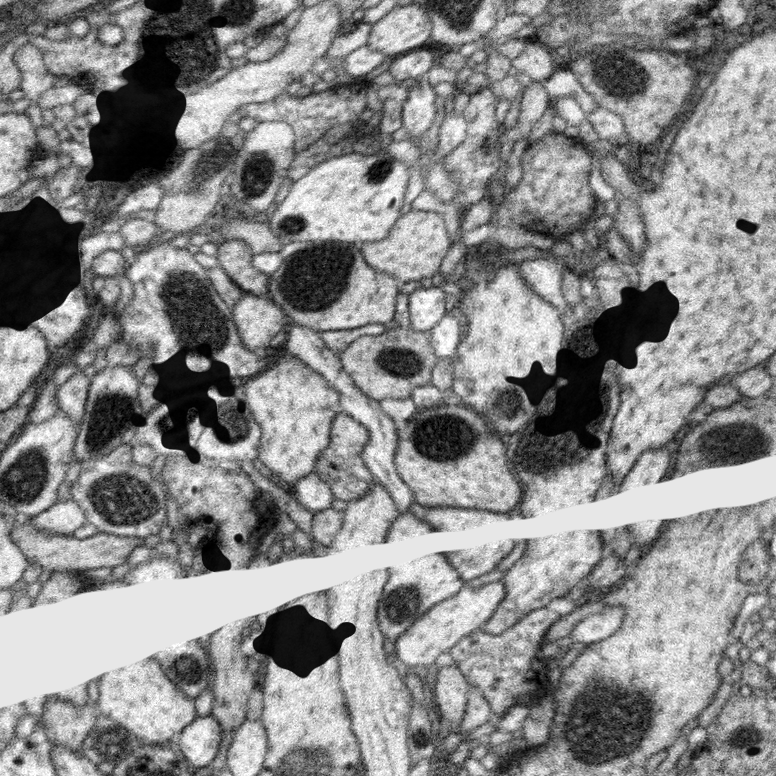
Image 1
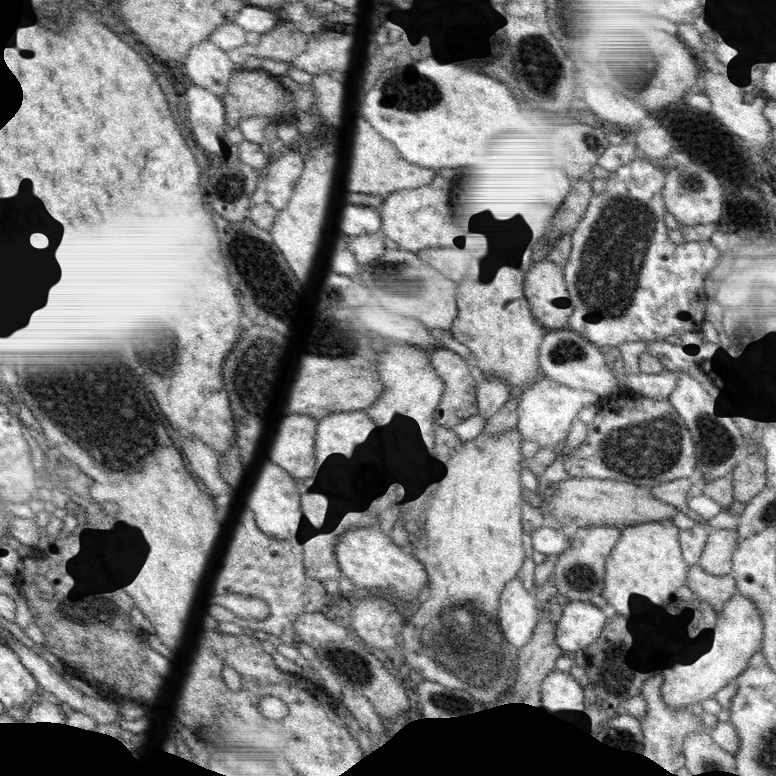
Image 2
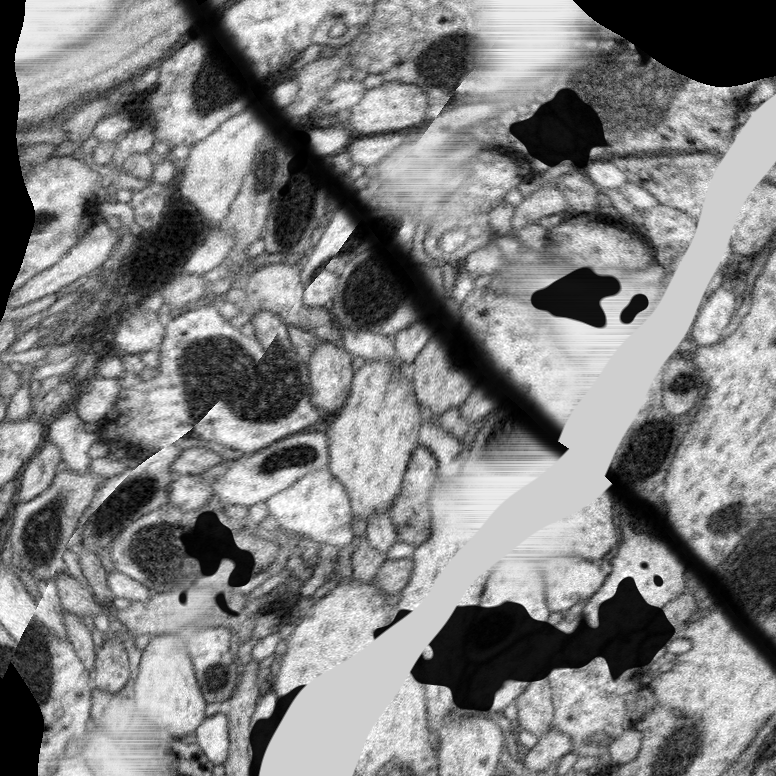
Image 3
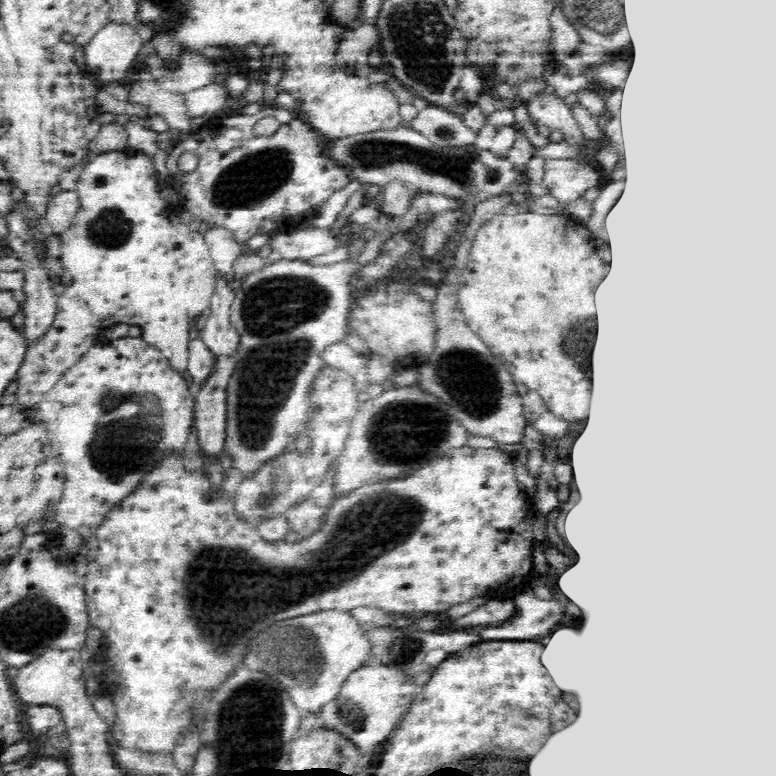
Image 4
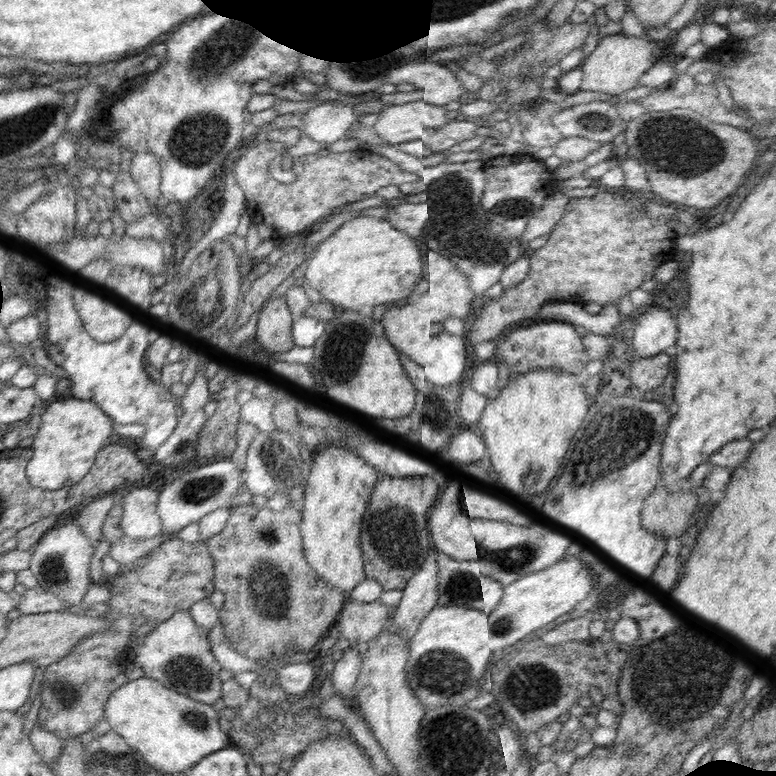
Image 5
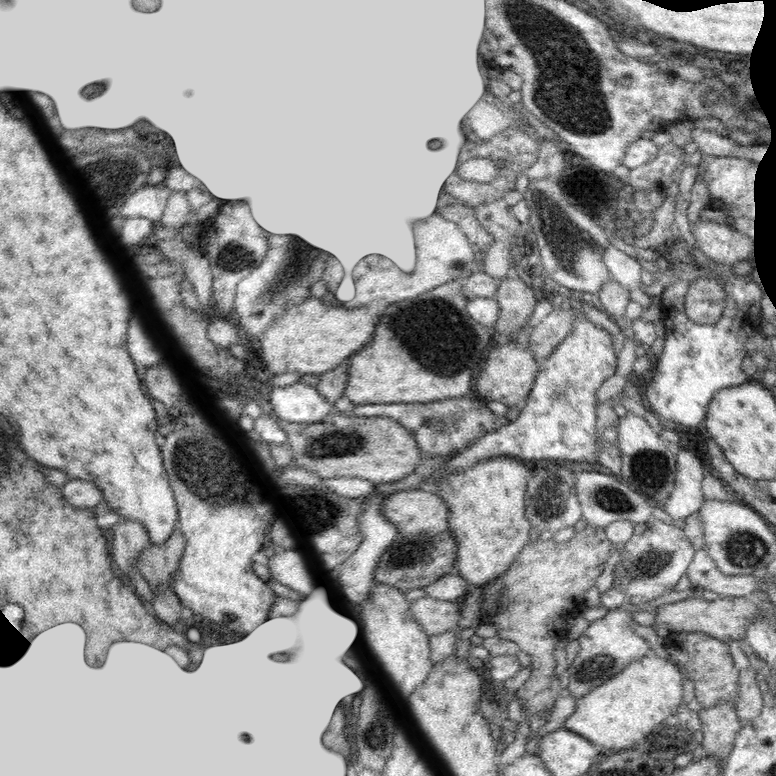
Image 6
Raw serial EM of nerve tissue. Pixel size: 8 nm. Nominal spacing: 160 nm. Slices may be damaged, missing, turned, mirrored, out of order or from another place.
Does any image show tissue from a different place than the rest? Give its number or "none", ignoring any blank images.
4

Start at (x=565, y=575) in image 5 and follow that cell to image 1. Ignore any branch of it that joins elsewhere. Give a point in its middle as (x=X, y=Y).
(x=442, y=627)

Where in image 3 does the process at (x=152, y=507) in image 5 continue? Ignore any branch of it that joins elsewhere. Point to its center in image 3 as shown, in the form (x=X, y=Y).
(x=64, y=430)

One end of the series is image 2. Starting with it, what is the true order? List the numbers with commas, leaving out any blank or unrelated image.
2, 3, 1, 6, 5

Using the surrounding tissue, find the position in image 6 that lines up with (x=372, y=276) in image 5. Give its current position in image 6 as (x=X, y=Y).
(x=391, y=269)

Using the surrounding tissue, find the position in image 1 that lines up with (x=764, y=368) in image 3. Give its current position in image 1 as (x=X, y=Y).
(x=686, y=260)

